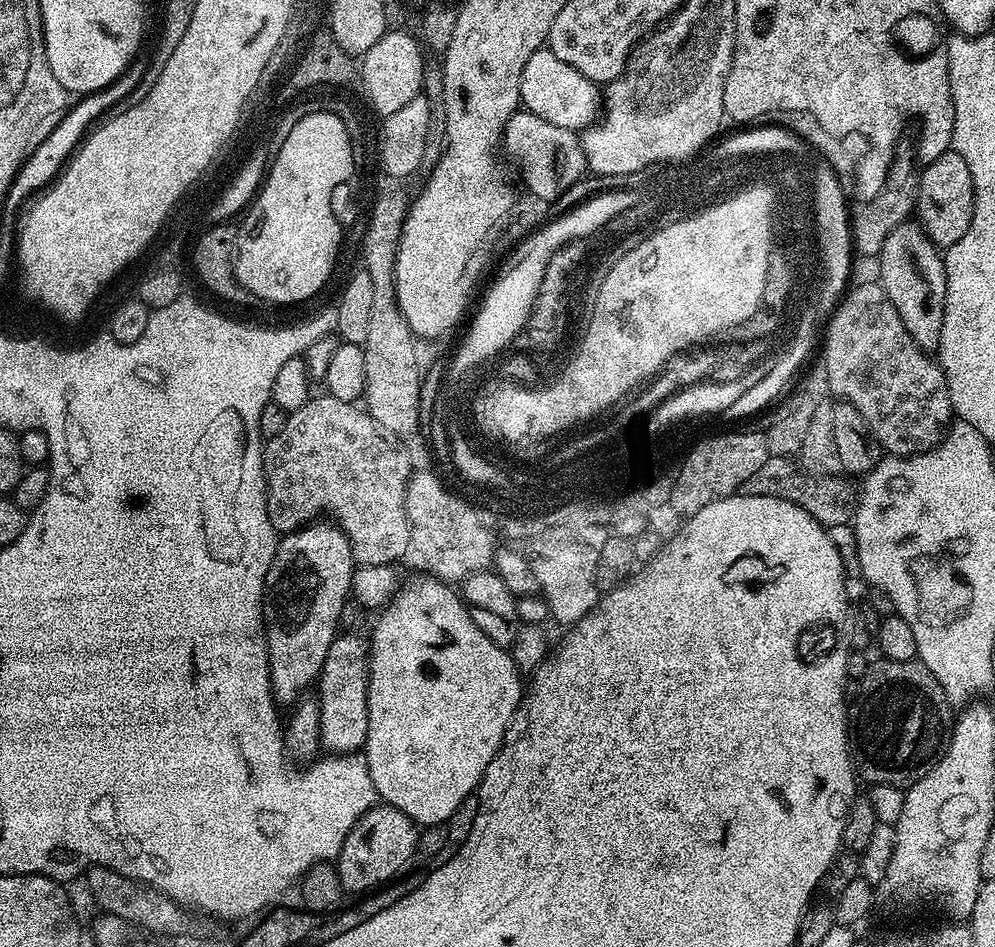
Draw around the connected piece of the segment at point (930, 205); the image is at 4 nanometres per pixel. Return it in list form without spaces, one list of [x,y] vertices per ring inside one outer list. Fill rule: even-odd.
[[[949,150],[923,165],[914,212],[917,217],[920,215],[918,223],[925,234],[944,250],[958,242],[966,230],[970,230],[974,214],[974,186],[970,178],[970,166],[966,166],[966,158],[962,158],[962,154]]]

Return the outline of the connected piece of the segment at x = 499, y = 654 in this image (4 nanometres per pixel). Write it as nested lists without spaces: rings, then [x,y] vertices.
[[[424,574],[421,580],[412,580],[403,585],[396,597],[379,613],[380,621],[376,624],[376,633],[370,636],[370,655],[368,658],[368,733],[362,749],[362,755],[368,762],[370,778],[376,787],[377,797],[387,807],[402,810],[417,826],[443,824],[460,806],[462,800],[475,793],[480,780],[486,774],[486,766],[500,752],[504,744],[504,735],[512,716],[520,705],[522,673],[512,661],[511,651],[507,647],[490,642],[478,626],[474,626],[474,618],[470,618],[468,608],[464,604],[461,593],[443,580],[437,580],[431,574]]]

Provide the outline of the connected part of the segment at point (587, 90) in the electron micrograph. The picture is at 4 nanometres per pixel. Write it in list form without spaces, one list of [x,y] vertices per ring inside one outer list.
[[[545,46],[530,54],[530,62],[526,62],[522,70],[520,103],[527,111],[538,114],[538,118],[554,122],[554,126],[583,130],[597,119],[602,92],[593,80],[586,78],[586,74],[574,70],[574,66],[566,66],[562,58]]]

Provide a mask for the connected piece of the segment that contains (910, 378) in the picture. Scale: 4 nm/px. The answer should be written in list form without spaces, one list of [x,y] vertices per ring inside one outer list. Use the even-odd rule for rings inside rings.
[[[875,279],[872,280],[866,281],[865,284],[855,285],[853,283],[840,297],[839,304],[837,304],[835,311],[832,312],[830,319],[827,321],[826,331],[828,330],[828,333],[824,336],[824,368],[828,371],[828,384],[832,387],[833,394],[831,393],[831,395],[833,397],[840,396],[836,398],[839,398],[843,403],[854,405],[860,411],[862,418],[868,423],[869,433],[876,437],[885,453],[893,456],[917,456],[920,452],[929,452],[930,449],[935,448],[944,439],[950,425],[953,423],[954,413],[952,411],[952,403],[950,402],[948,379],[940,368],[939,363],[933,357],[931,360],[928,357],[931,355],[925,349],[920,348],[918,342],[914,342],[914,338],[910,338],[910,334],[906,330],[898,310],[890,302],[890,298],[886,294],[884,285]]]

